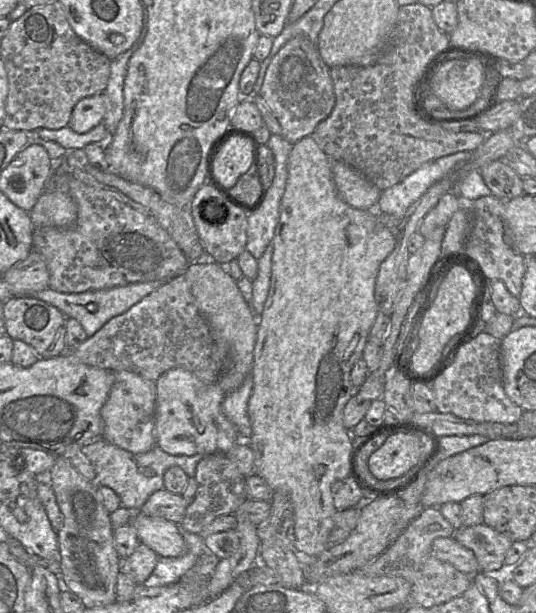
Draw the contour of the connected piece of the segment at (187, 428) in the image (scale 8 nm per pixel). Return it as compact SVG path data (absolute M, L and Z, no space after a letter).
M176 367L164 372L155 384L155 442L166 453L185 456L226 454L236 443L241 441L236 428L222 412L221 406L226 394L218 383L206 384L187 369Z

